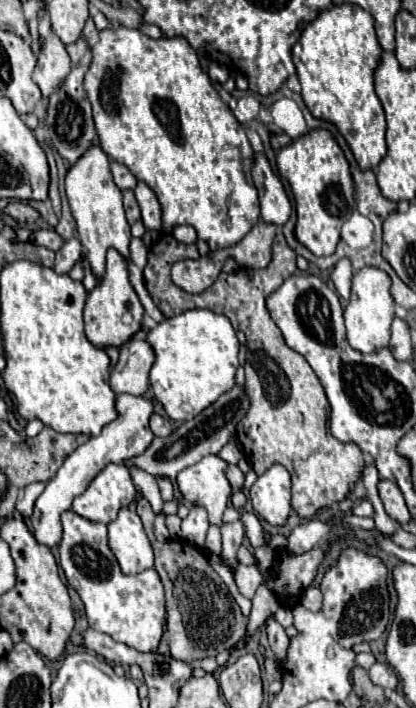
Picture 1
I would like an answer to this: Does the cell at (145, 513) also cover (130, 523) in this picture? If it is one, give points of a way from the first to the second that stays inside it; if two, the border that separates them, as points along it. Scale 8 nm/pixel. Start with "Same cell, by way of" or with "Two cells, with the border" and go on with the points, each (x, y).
Two cells, with the border (134, 506), (138, 517), (142, 520), (146, 535), (152, 544), (155, 555), (155, 568)

